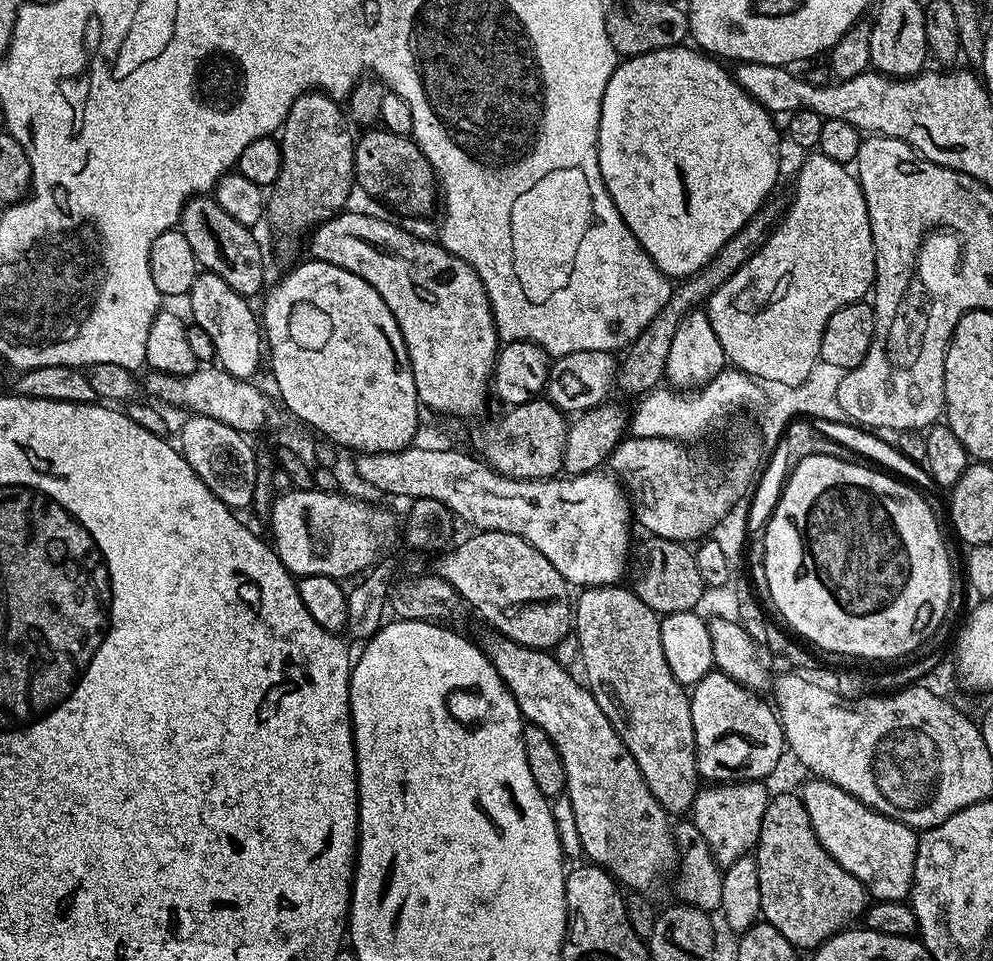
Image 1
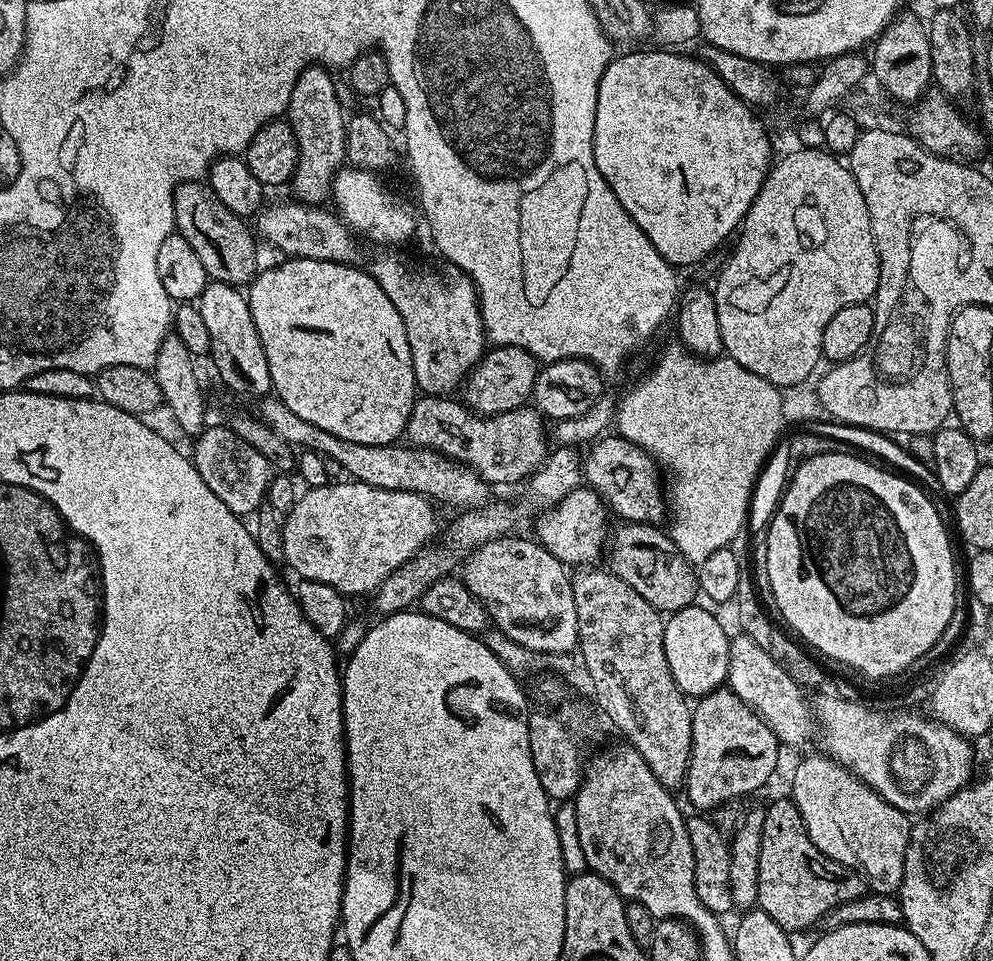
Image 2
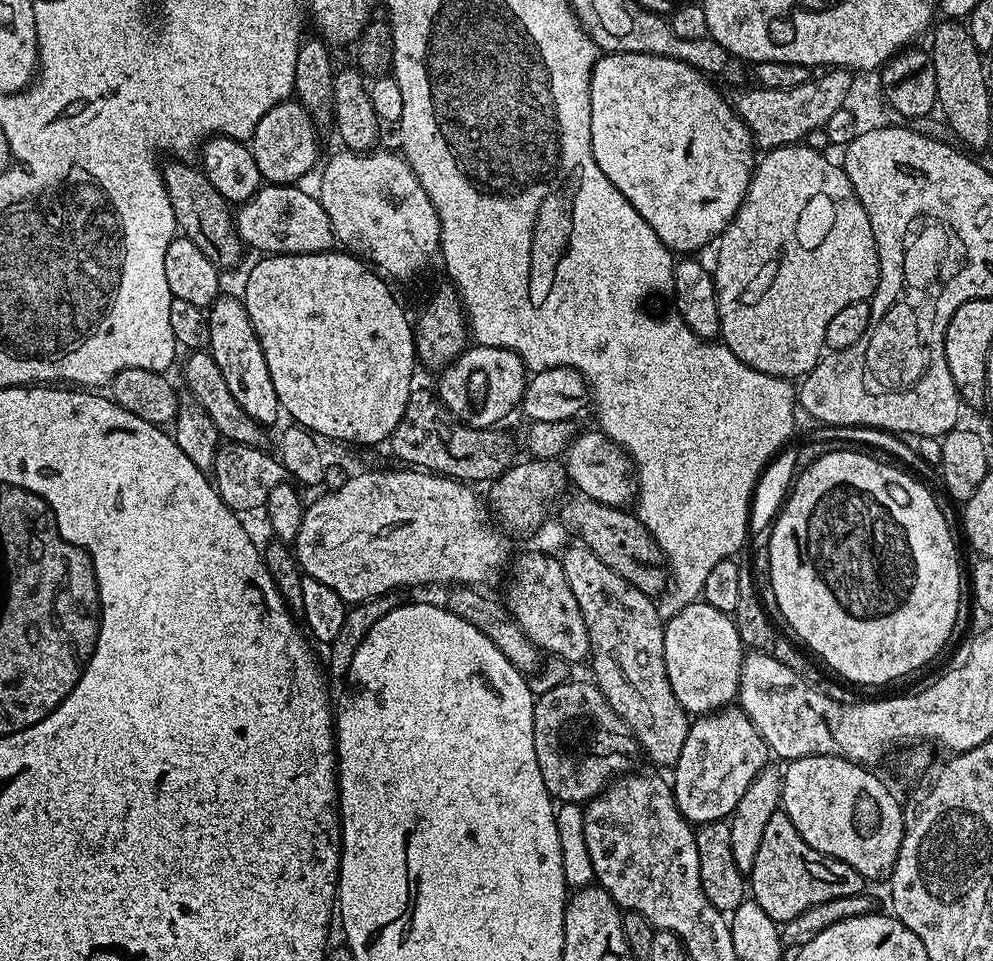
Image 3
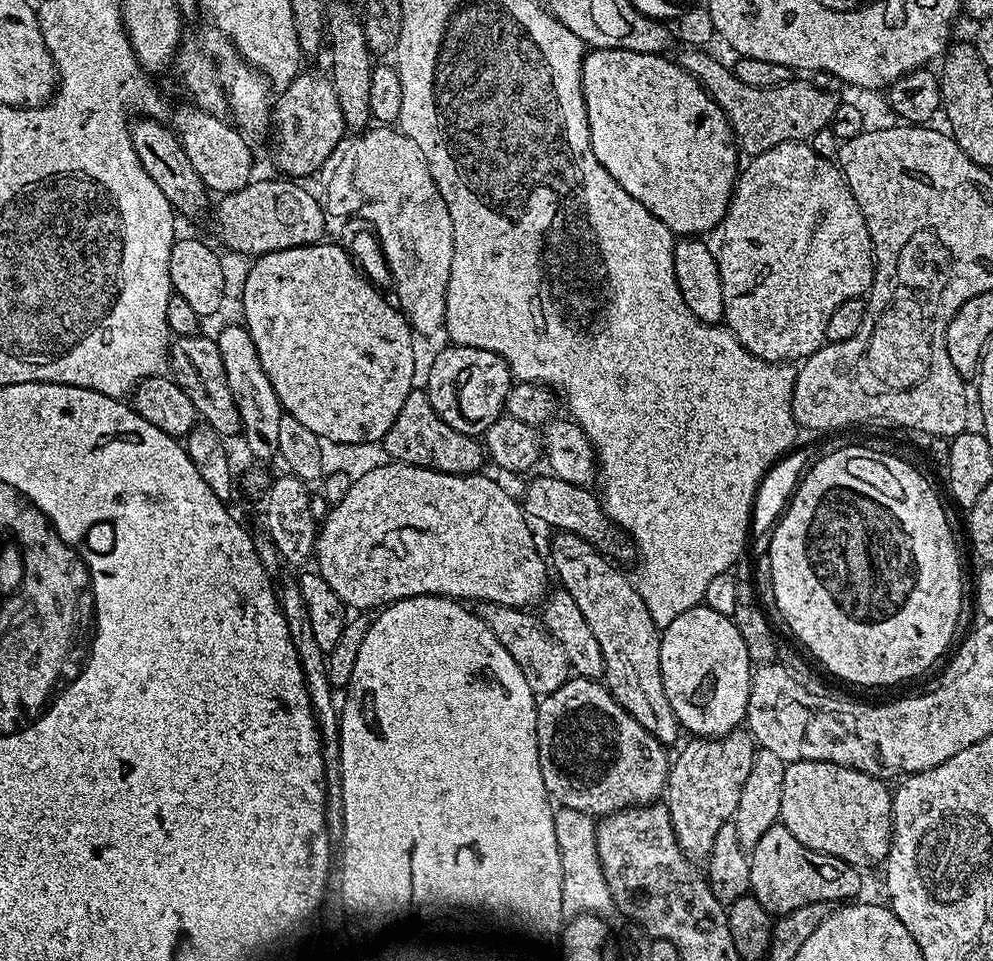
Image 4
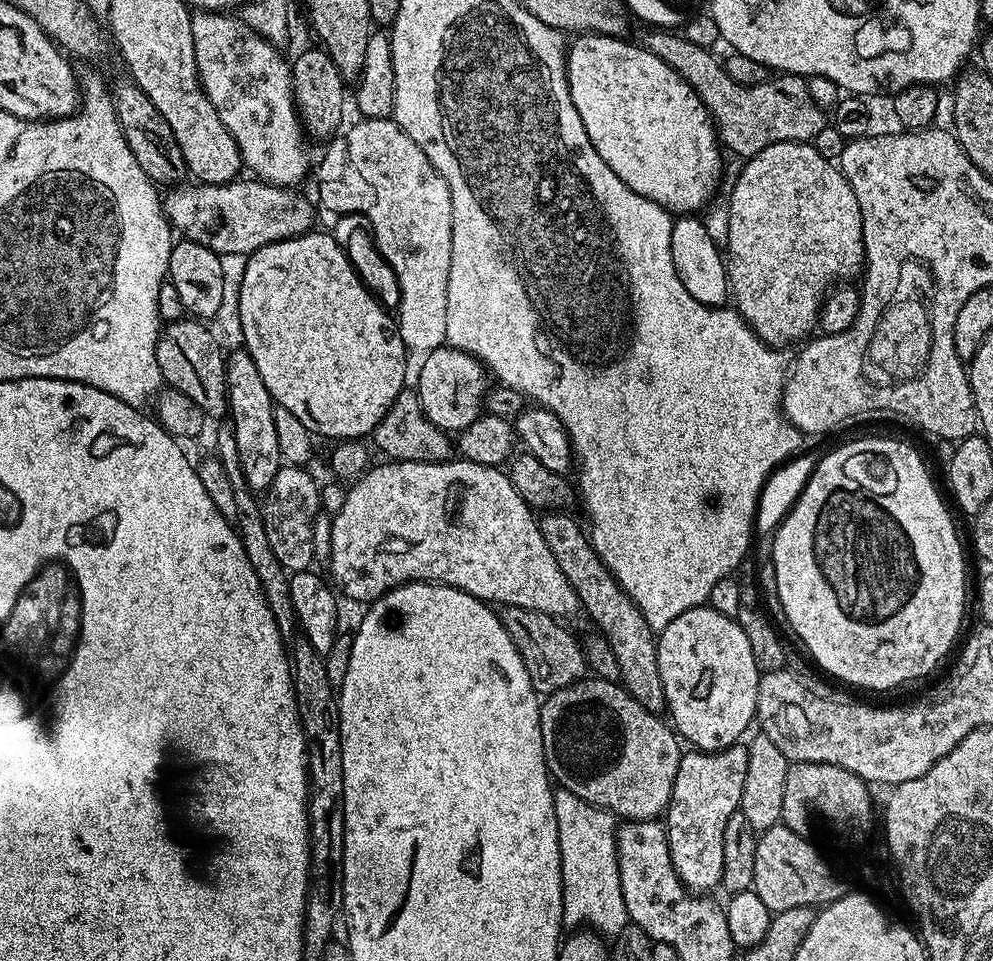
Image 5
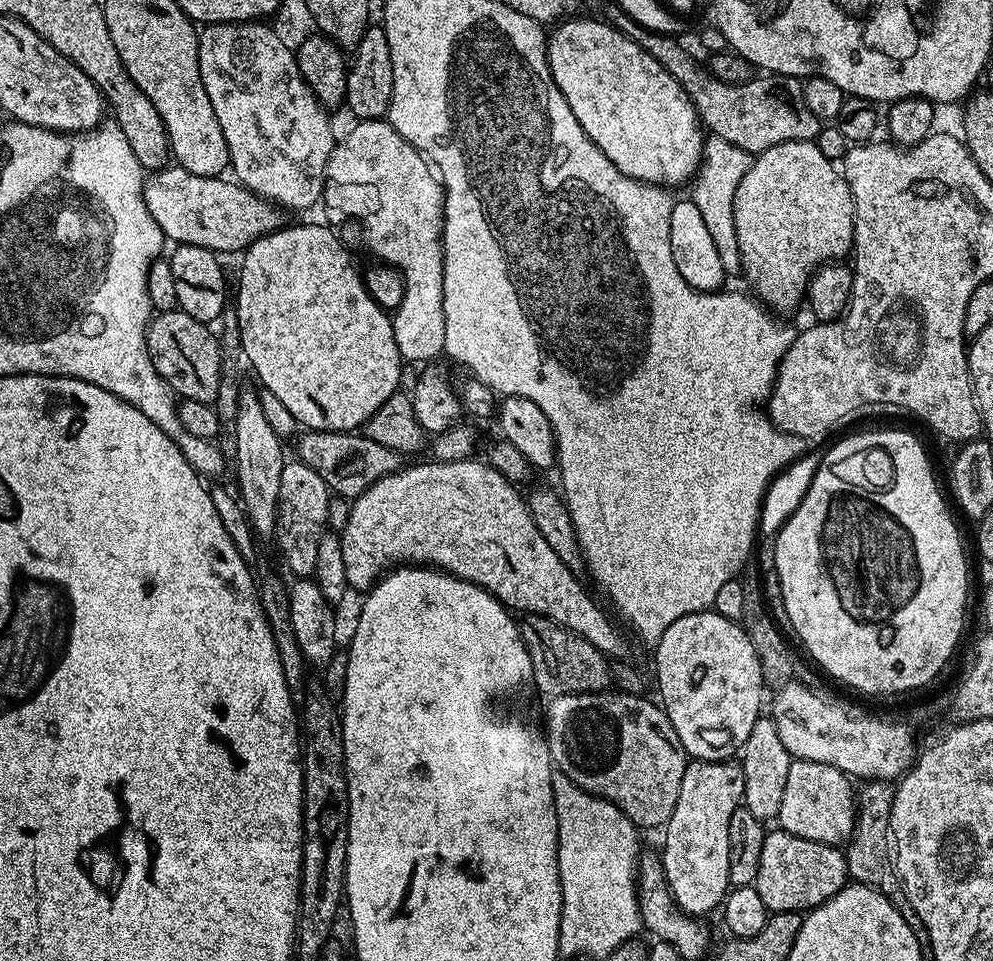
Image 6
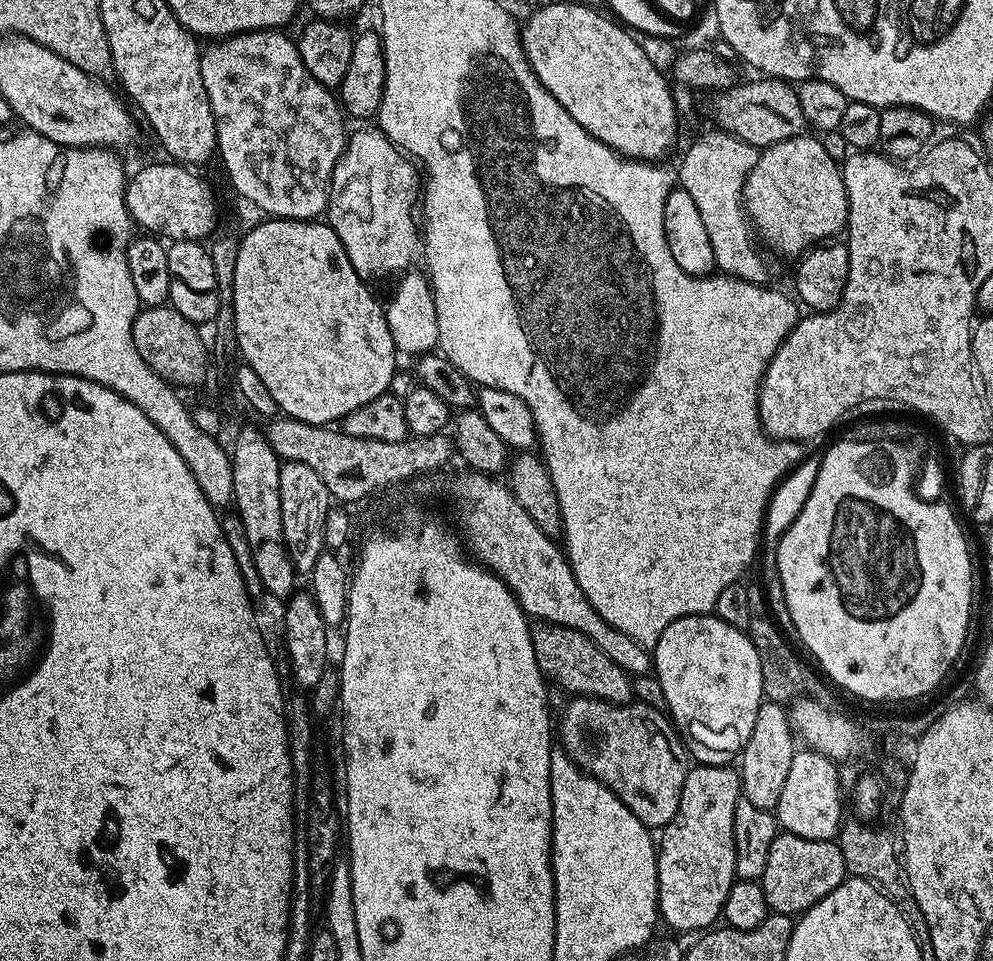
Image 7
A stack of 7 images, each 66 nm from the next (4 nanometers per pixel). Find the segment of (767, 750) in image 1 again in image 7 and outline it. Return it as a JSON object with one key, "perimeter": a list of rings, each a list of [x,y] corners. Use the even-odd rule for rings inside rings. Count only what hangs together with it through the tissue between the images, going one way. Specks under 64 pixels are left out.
{"perimeter":[[[700,762],[689,767],[682,786],[678,810],[658,836],[656,854],[656,891],[658,916],[669,924],[671,931],[703,933],[721,919],[724,903],[736,883],[736,847],[734,846],[734,806],[742,799],[740,773],[735,767]]]}

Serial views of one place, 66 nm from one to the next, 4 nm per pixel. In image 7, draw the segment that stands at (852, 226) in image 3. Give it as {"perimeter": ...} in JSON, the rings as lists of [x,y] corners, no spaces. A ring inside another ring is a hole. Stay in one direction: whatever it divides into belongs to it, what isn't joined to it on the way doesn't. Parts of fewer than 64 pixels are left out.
{"perimeter":[[[805,134],[802,136],[795,136],[789,140],[783,140],[777,144],[772,144],[770,147],[763,149],[758,158],[757,165],[754,166],[752,171],[749,174],[749,177],[746,178],[743,194],[744,202],[744,211],[747,212],[747,217],[754,225],[755,231],[761,236],[764,235],[764,240],[773,248],[776,252],[781,252],[784,256],[792,256],[791,258],[799,257],[801,254],[808,251],[809,248],[821,243],[831,241],[833,238],[839,237],[836,236],[845,231],[848,226],[848,195],[846,194],[846,186],[844,185],[844,174],[841,168],[841,165],[836,164],[834,157],[828,153],[828,148],[820,140],[815,140],[812,134]]]}

